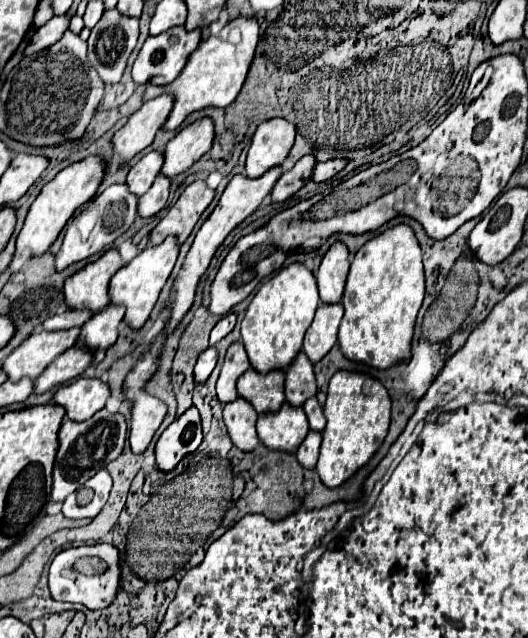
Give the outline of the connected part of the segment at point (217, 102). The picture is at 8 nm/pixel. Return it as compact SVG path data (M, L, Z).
M235 18L231 20L217 36L209 36L201 46L197 48L195 54L191 54L187 66L179 74L177 80L173 80L171 86L149 85L145 91L143 101L156 98L163 92L171 92L173 96L173 110L171 116L167 118L163 130L177 130L183 120L203 108L227 108L229 104L235 102L237 94L241 92L241 86L247 78L249 66L255 56L255 48L259 42L259 24L255 18Z

